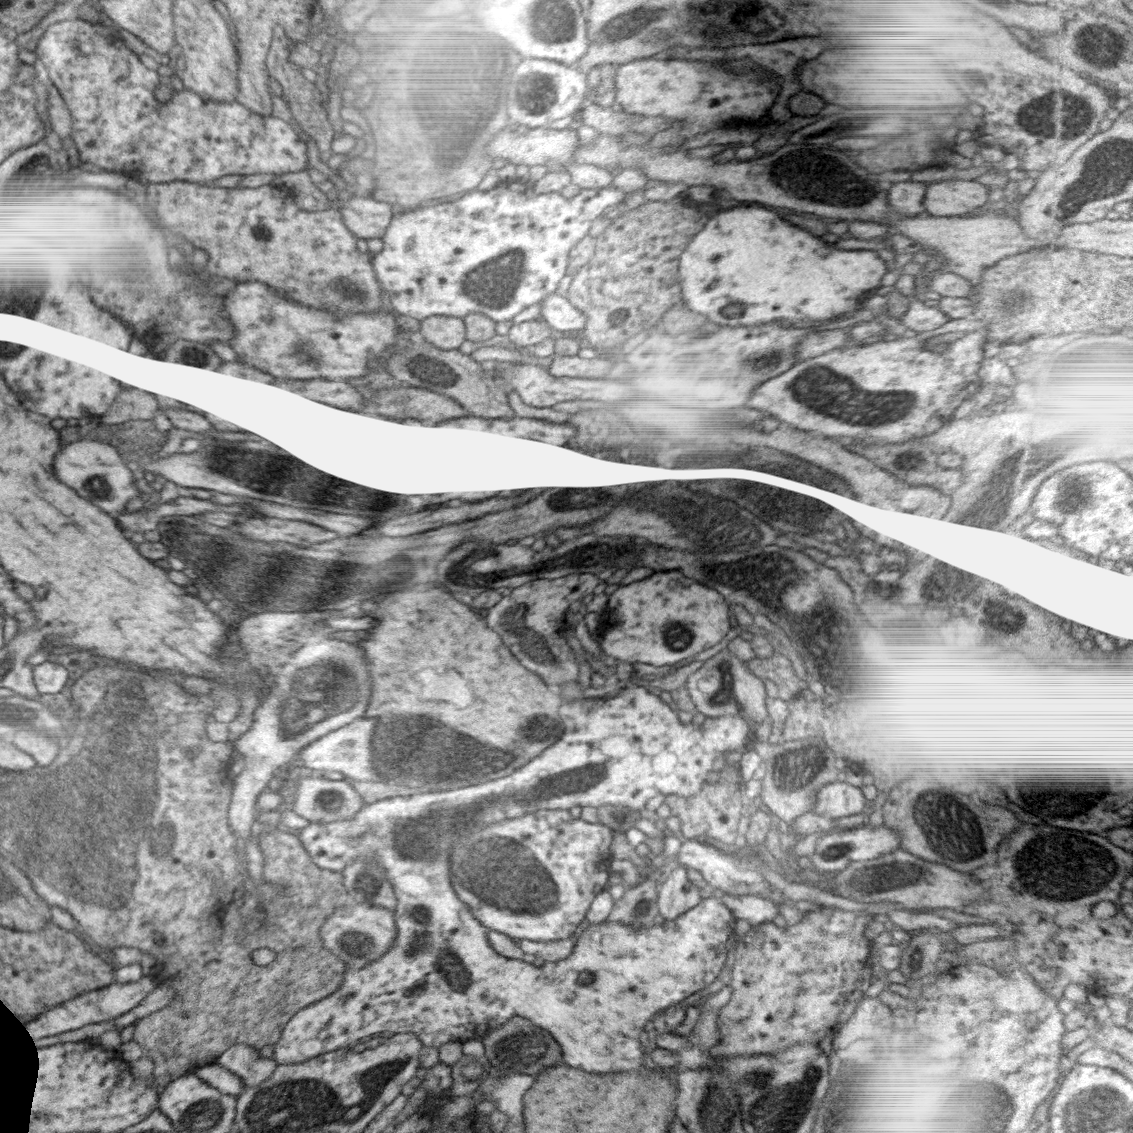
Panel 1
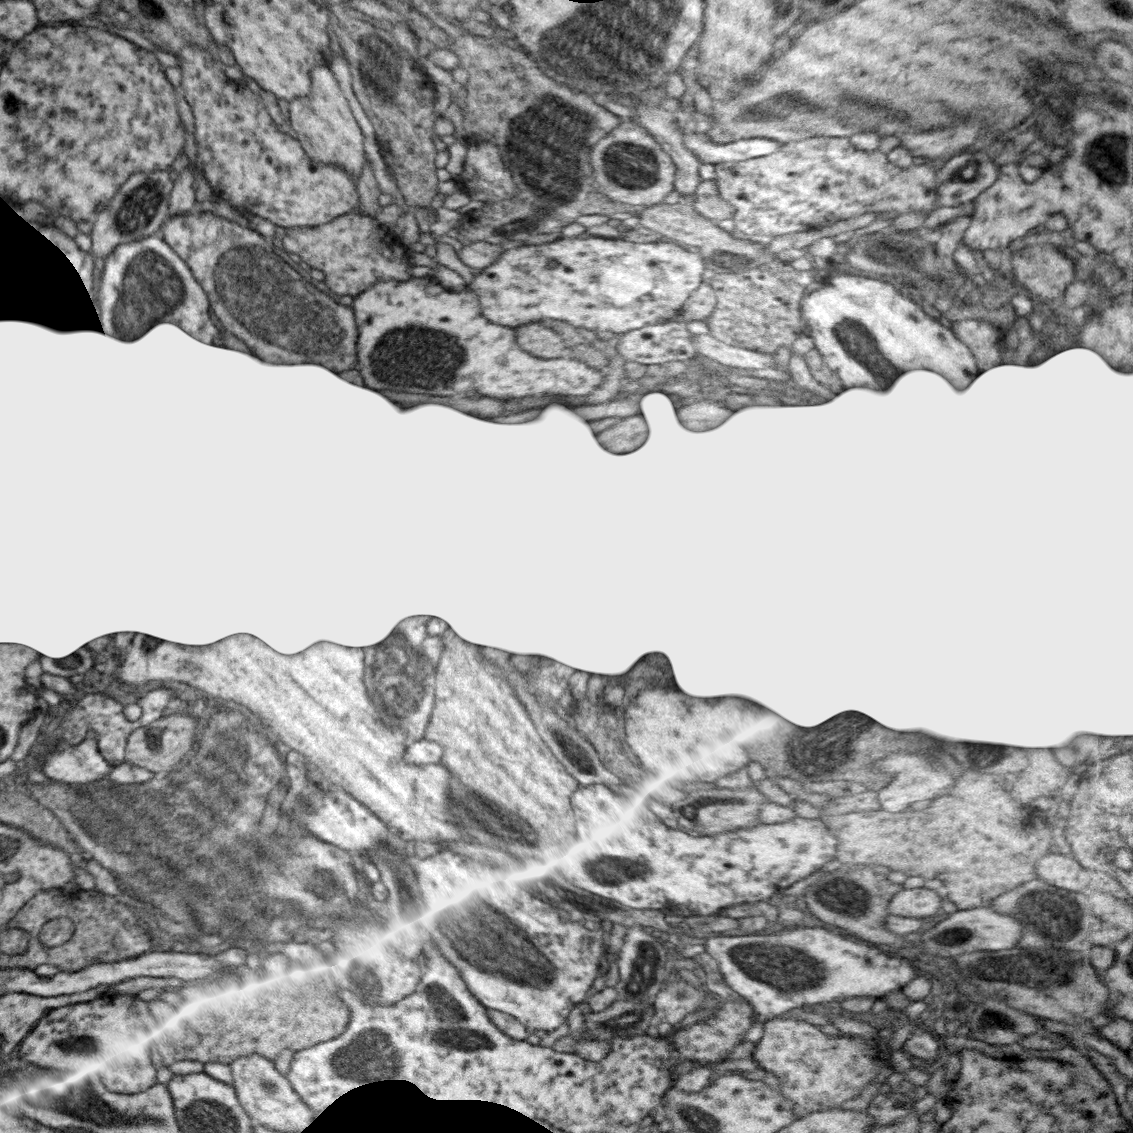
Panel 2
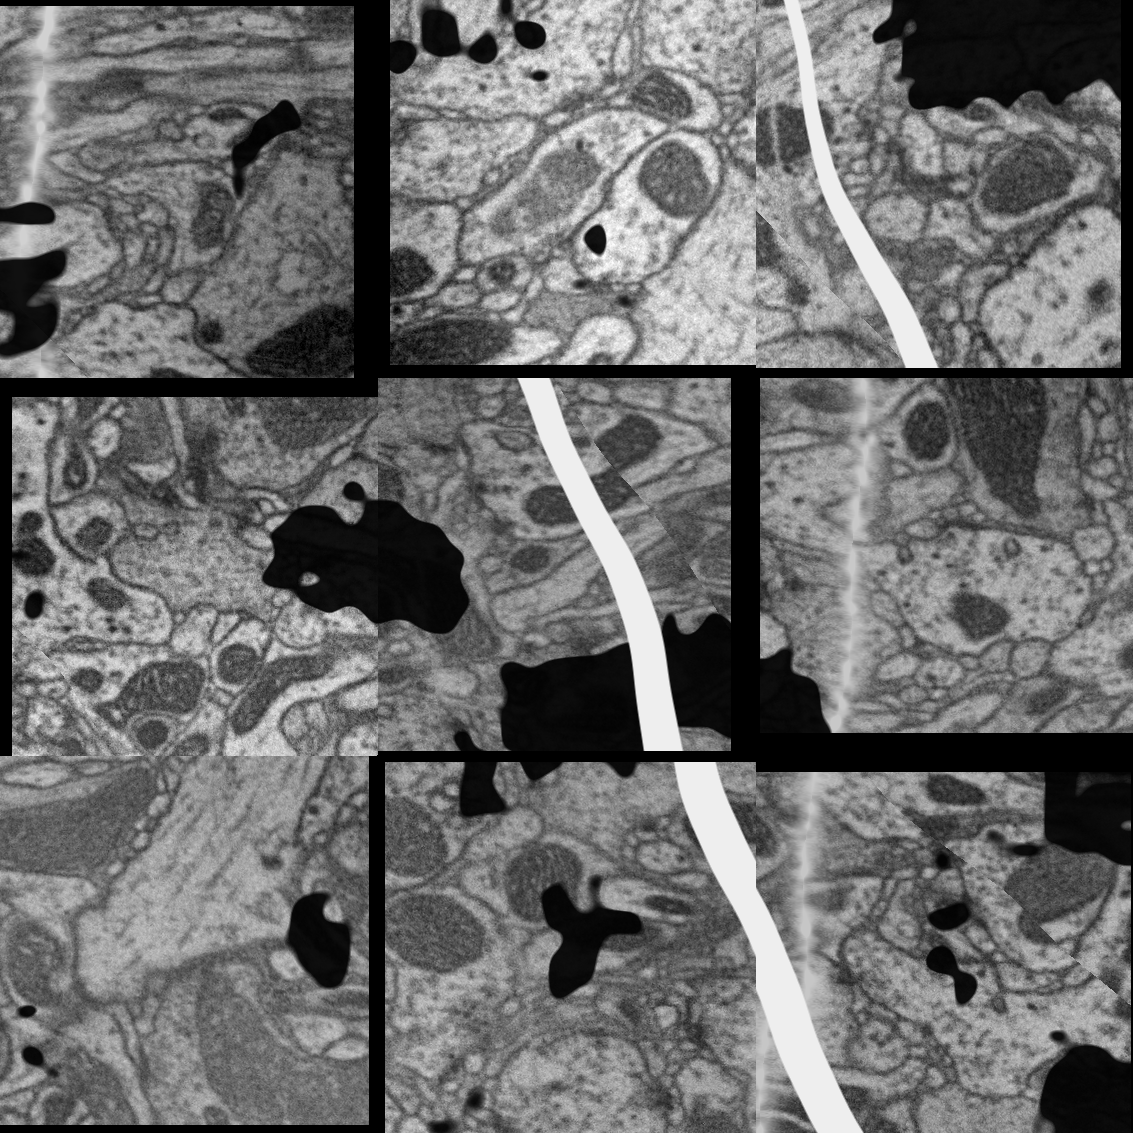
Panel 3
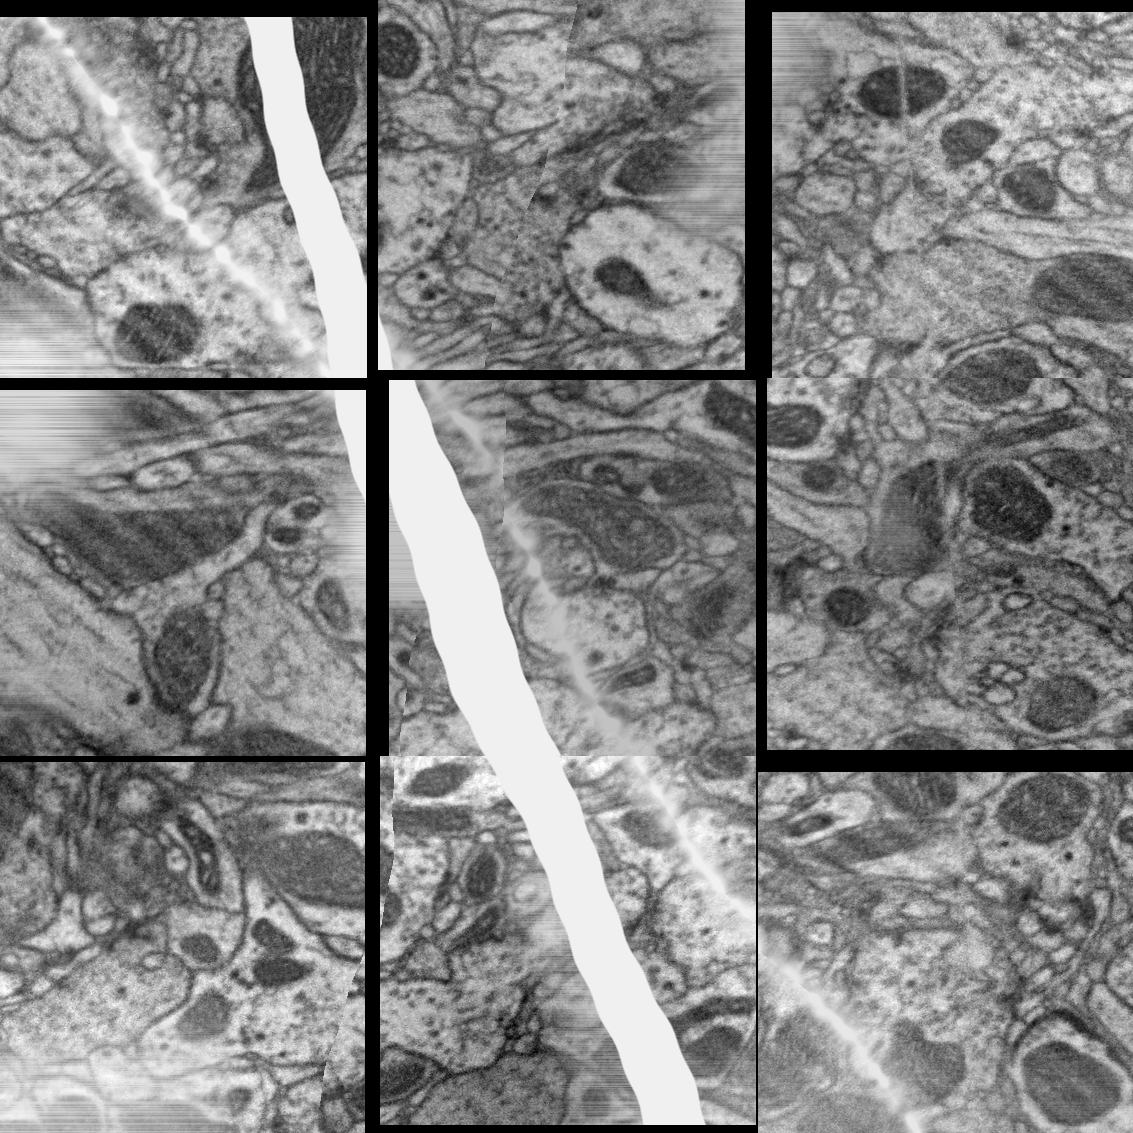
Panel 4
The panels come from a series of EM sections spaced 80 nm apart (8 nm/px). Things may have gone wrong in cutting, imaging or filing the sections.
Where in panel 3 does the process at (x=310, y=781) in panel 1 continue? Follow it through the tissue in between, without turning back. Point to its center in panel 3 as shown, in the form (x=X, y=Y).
(x=76, y=472)

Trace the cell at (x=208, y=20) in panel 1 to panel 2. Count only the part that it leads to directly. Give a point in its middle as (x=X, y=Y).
(x=326, y=128)

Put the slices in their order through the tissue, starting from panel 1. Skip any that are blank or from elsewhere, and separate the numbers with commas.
1, 3, 4, 2

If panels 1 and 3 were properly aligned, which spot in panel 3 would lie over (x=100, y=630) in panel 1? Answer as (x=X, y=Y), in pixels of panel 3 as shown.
(x=220, y=905)

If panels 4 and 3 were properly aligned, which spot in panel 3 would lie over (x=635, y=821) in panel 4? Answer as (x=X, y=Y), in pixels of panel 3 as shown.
(x=844, y=889)

